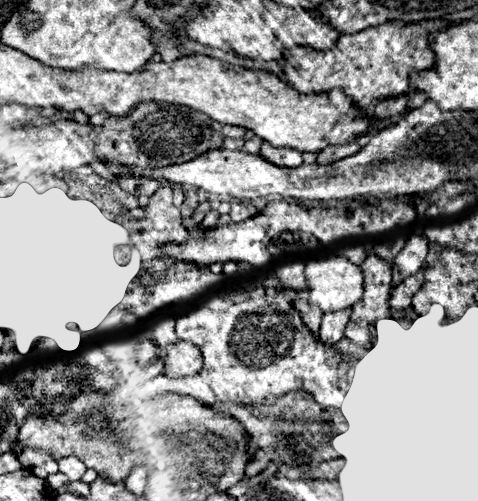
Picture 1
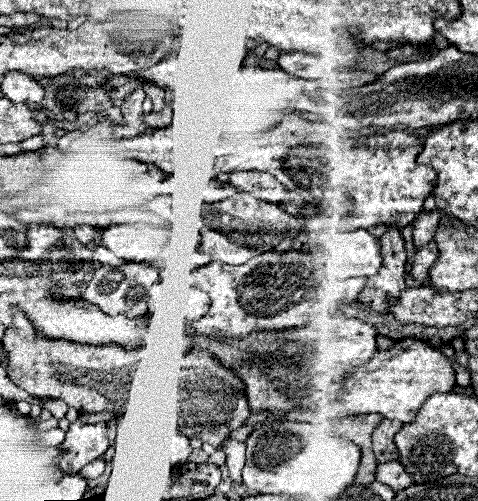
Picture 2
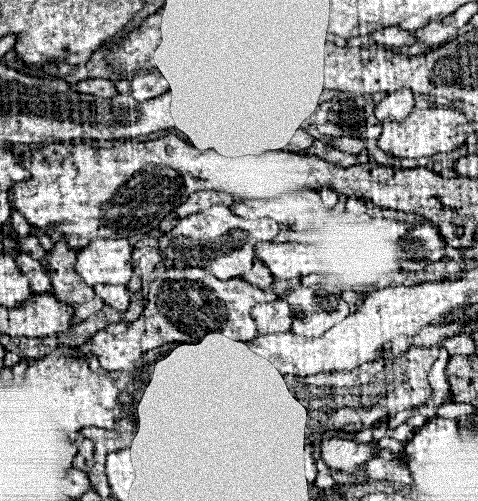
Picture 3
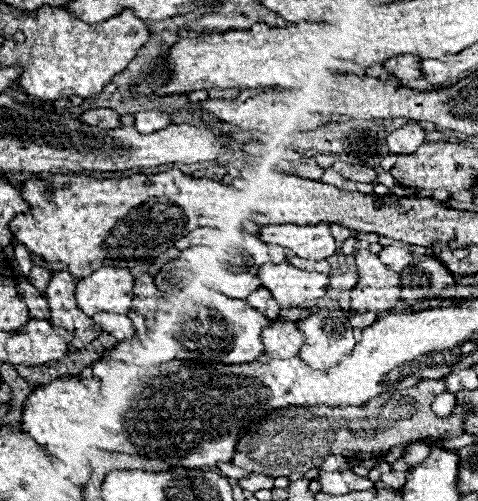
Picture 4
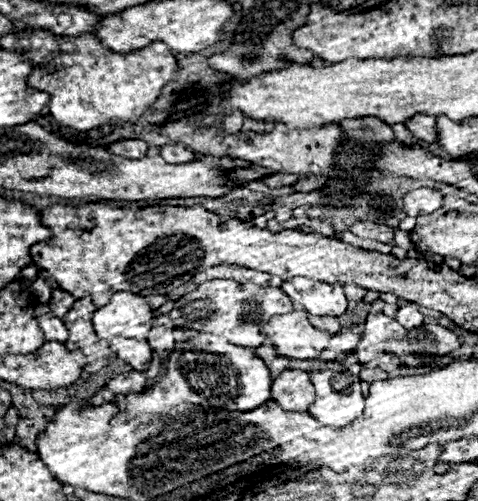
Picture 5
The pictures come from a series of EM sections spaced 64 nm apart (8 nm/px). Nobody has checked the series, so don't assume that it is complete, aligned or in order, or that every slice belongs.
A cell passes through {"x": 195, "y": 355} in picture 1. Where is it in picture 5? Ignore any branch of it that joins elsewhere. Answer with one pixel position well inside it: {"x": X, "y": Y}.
{"x": 293, "y": 389}

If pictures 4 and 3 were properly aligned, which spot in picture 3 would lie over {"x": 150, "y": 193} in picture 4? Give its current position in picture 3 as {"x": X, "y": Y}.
{"x": 145, "y": 160}

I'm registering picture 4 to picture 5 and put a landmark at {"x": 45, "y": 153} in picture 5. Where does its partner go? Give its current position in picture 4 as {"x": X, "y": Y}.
{"x": 14, "y": 129}

